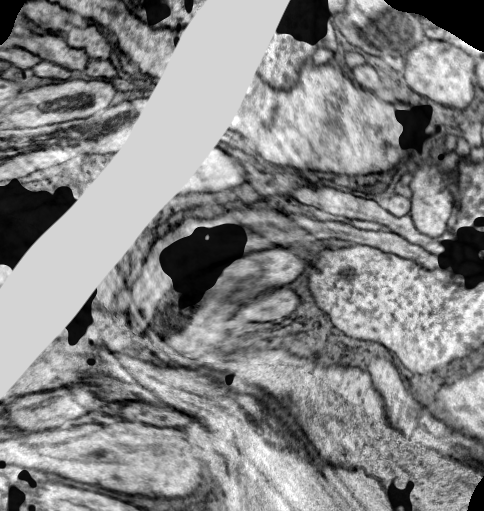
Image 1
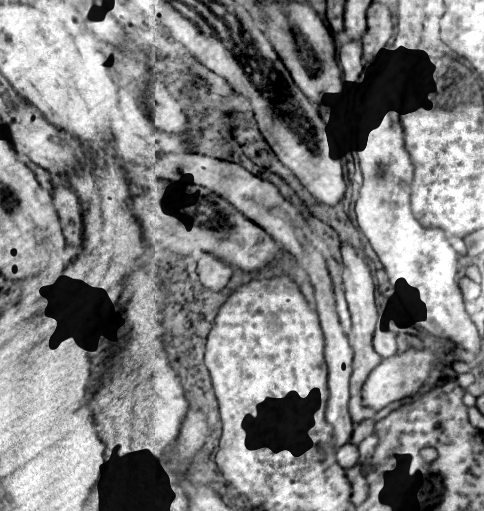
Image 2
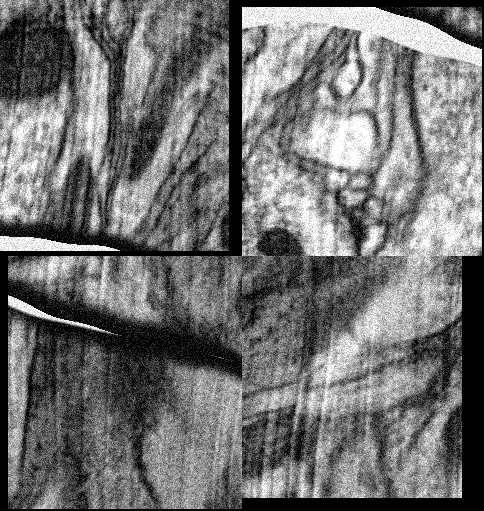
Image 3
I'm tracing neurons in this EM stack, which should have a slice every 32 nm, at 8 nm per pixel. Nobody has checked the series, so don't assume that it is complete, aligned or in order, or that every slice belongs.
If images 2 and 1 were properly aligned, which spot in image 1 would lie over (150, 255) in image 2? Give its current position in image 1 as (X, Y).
(217, 366)

